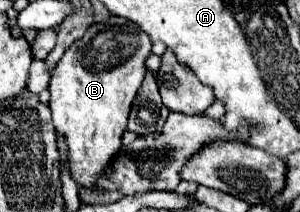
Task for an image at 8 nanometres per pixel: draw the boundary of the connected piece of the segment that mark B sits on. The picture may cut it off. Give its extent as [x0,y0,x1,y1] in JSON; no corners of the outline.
[49,19,151,189]

